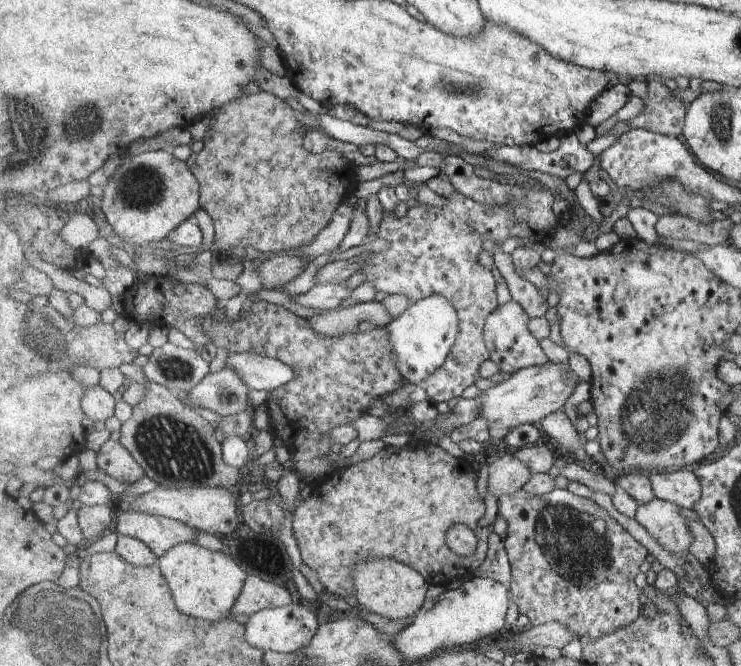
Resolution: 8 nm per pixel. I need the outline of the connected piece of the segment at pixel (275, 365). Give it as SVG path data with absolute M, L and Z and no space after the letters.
M255 352L243 354L231 353L226 361L226 366L229 366L233 372L237 372L239 378L245 380L245 384L249 386L250 390L260 390L262 388L270 392L295 378L295 370L291 366L284 364L278 359L255 354Z

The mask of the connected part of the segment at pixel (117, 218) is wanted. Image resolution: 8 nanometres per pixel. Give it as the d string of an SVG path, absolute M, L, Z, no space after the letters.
M164 147L140 155L123 155L120 166L109 179L103 187L101 208L116 234L122 238L123 242L133 247L146 245L155 248L163 238L168 238L171 232L187 219L193 219L193 214L200 208L202 186L198 178L193 174L187 162L179 160L173 152Z

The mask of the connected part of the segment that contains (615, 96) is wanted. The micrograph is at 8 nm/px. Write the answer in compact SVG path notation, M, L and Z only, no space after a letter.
M618 83L603 91L589 107L588 122L593 128L607 122L613 114L617 114L627 103L632 102L629 86Z

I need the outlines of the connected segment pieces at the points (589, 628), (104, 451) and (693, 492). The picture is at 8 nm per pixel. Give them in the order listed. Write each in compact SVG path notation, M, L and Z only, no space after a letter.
M523 488L515 494L500 498L498 502L500 514L507 524L507 533L504 539L513 567L513 580L509 586L511 600L517 605L521 615L527 615L530 618L533 627L557 621L573 630L580 639L594 640L635 622L642 615L642 612L645 612L645 603L641 604L641 584L637 584L637 576L641 576L641 564L645 562L645 558L649 554L648 548L645 548L645 545L642 545L620 521L611 516L607 509L601 508L601 505L591 498L573 494L568 488L555 489L541 496L531 496L530 492Z
M108 440L99 446L96 463L103 473L126 484L133 484L147 476L143 466L119 441Z
M679 466L676 471L649 473L657 498L677 503L680 507L693 509L700 499L703 487L699 477L689 468Z

